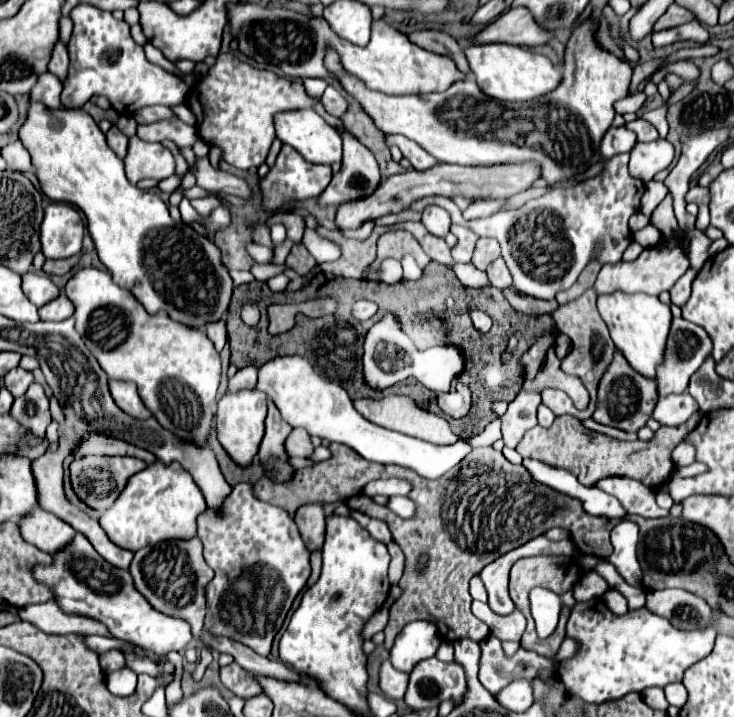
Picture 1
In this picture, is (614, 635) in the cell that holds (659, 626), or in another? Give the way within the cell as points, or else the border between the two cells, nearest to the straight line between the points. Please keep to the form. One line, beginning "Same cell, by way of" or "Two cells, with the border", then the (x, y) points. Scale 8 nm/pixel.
Same cell, by way of (635, 636)

